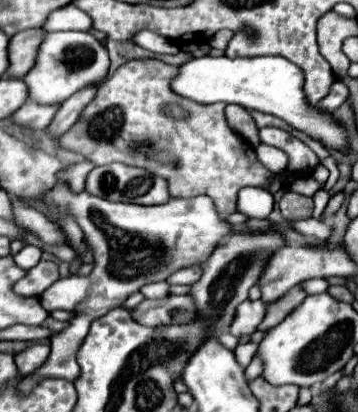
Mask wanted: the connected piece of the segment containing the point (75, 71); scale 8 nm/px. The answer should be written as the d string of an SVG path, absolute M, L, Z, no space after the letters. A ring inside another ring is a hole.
M61 31L61 33L47 33L45 41L41 43L41 51L37 55L37 67L25 75L25 83L29 87L29 99L37 103L63 103L89 83L103 83L109 71L109 55L107 49L101 45L87 31Z

